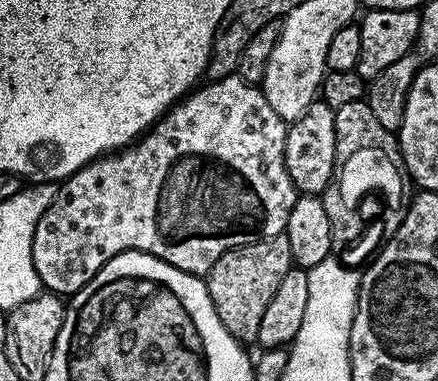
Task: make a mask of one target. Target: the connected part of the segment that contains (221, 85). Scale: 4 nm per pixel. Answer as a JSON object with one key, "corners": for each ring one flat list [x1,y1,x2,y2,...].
{"corners":[[239,75,224,77,220,81,209,80,207,84,201,84,179,103,173,104,172,108,167,110,160,120,135,143,119,151,112,151,103,157,98,157,95,161,84,165,74,175,64,178,56,190,50,207,46,207,42,219,38,219,32,240,34,271,38,271,40,284,47,292,57,295,77,293,83,285,90,283,90,279,94,279,94,275,98,275,98,271,107,261,135,249,140,253,154,255,187,273,206,275,210,267,214,267,216,260,226,255,226,251,234,247,242,247,246,243,265,241,267,237,273,237,284,231,290,219,290,211,298,196,298,190,286,171,286,159,284,158,288,125,278,115,278,111,274,111,274,107,266,103,263,88,246,84]]}

